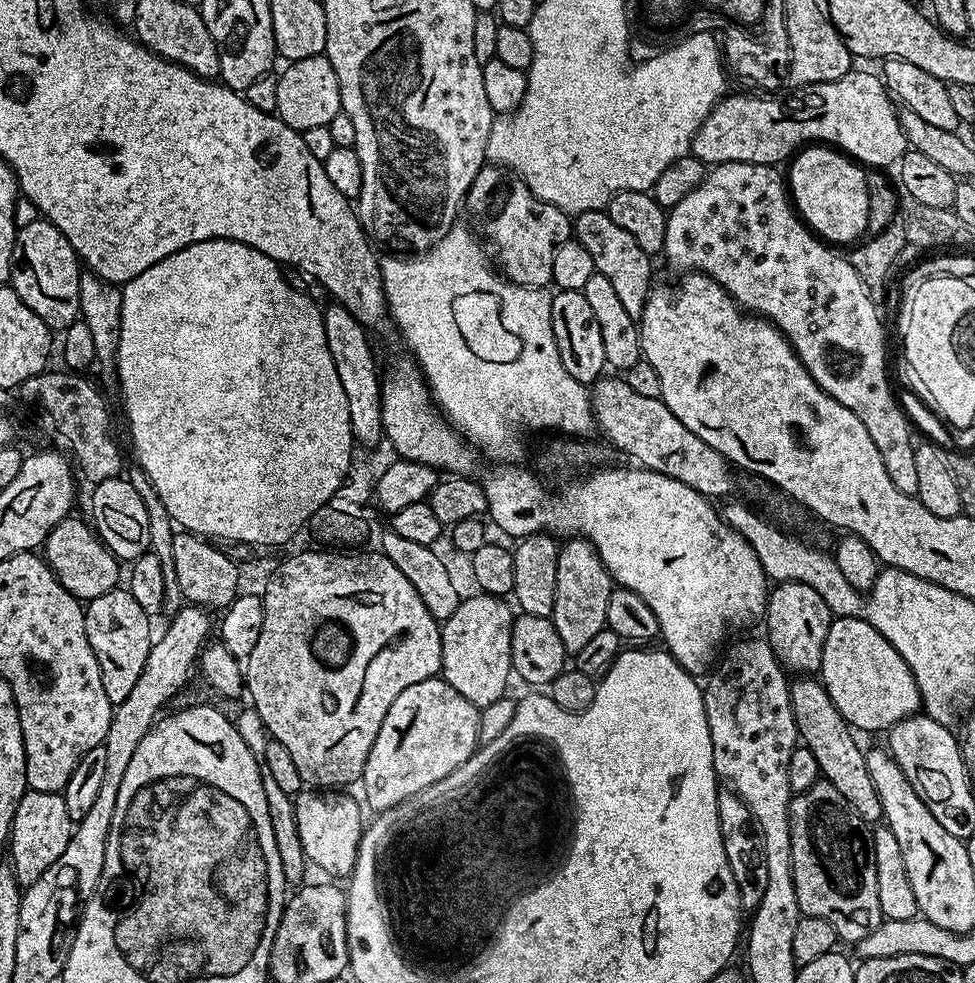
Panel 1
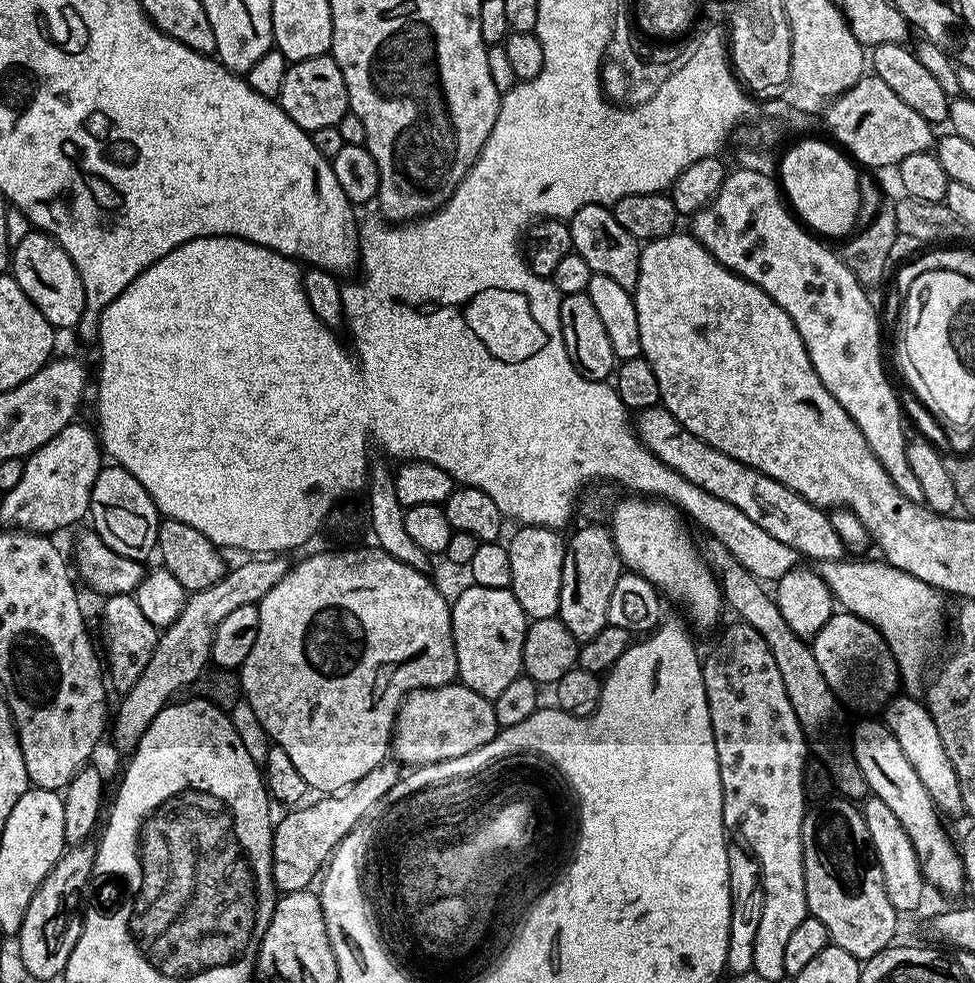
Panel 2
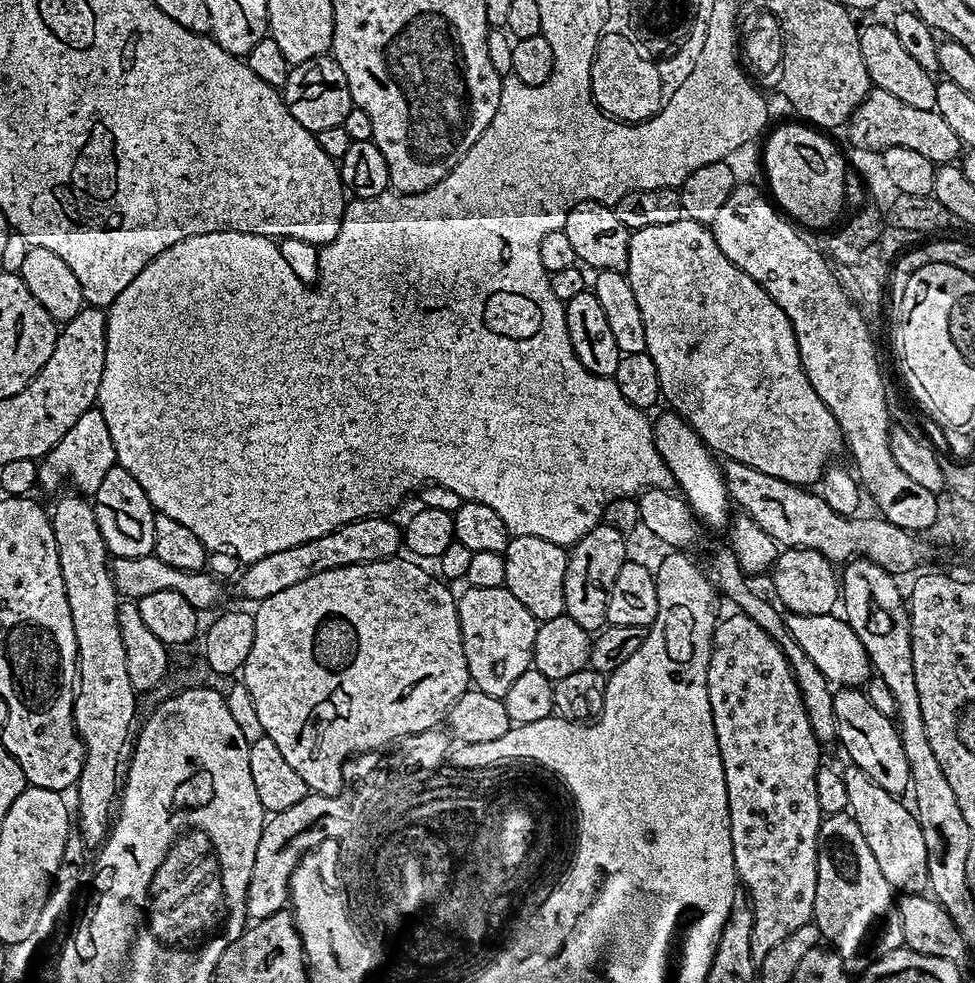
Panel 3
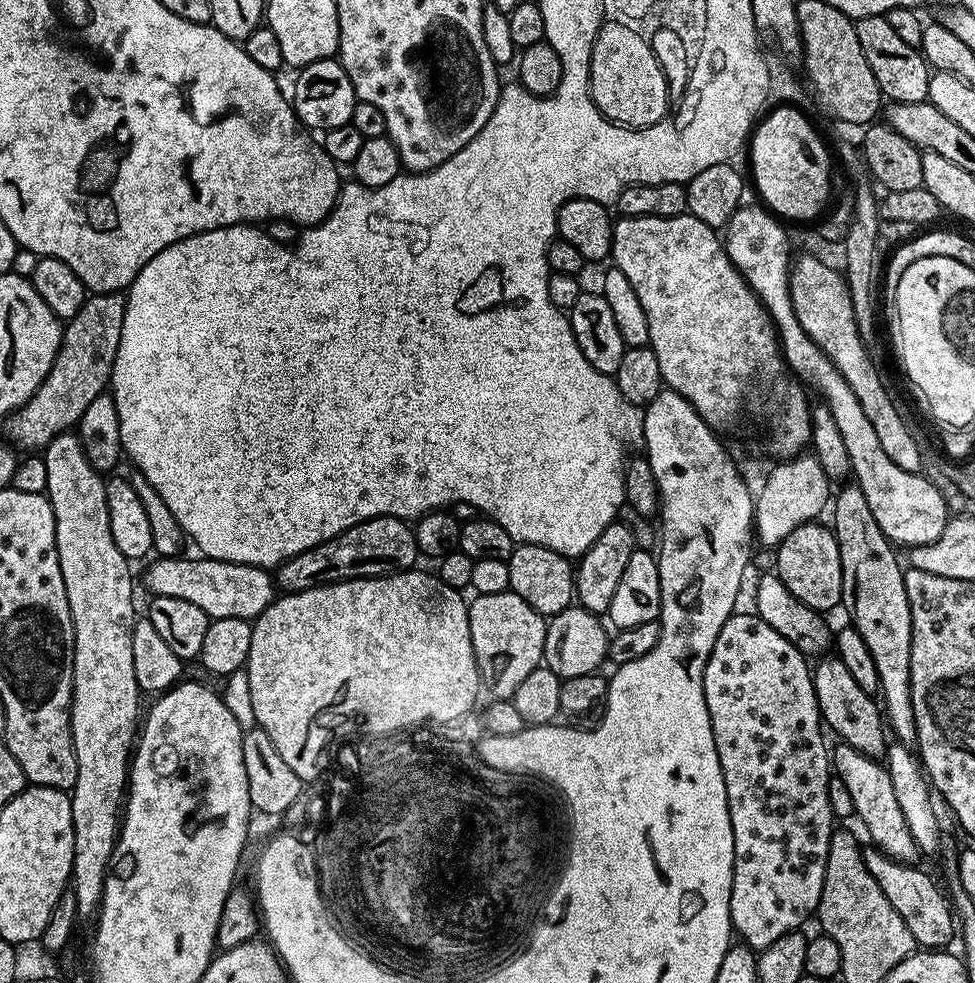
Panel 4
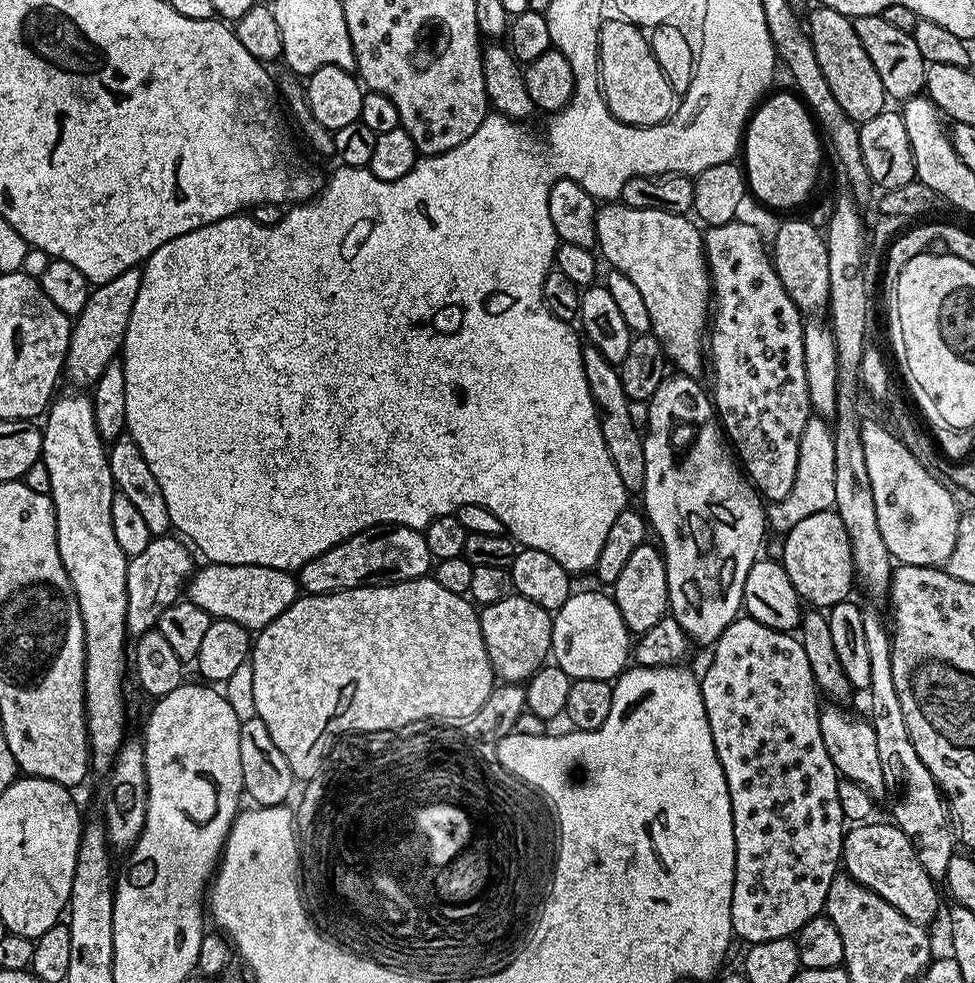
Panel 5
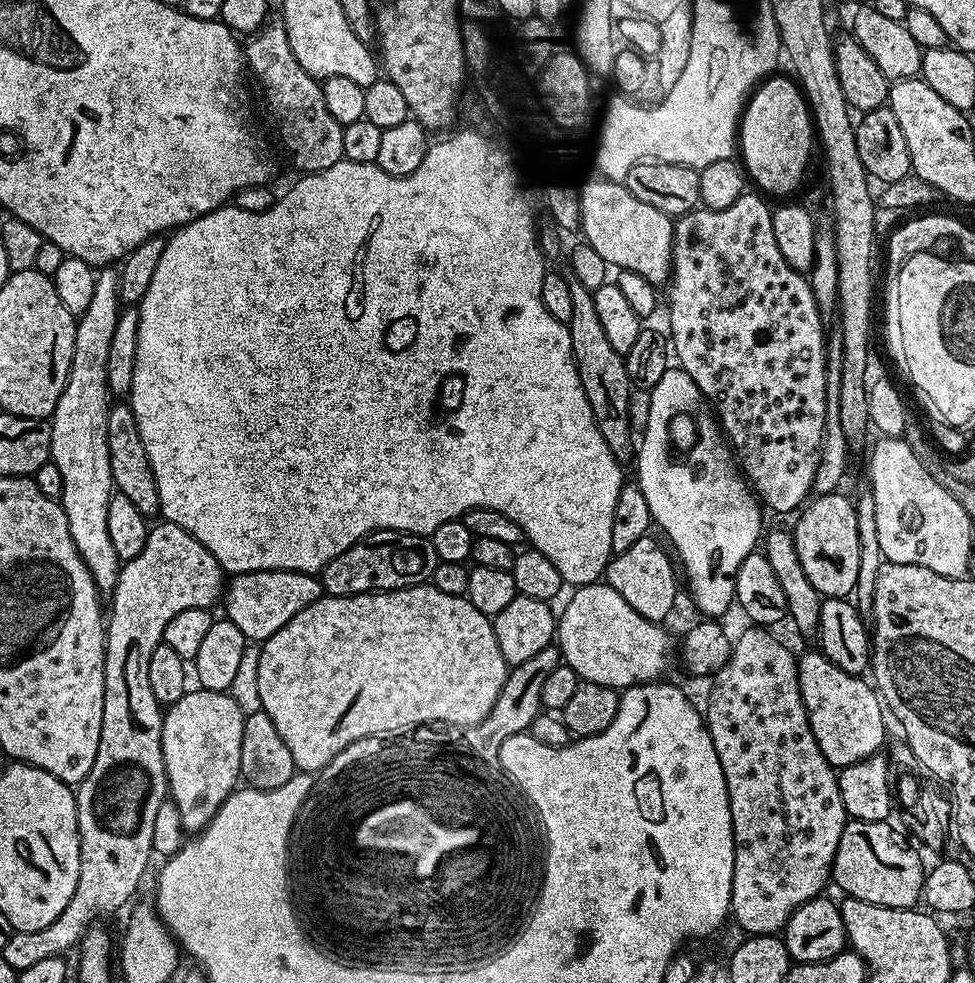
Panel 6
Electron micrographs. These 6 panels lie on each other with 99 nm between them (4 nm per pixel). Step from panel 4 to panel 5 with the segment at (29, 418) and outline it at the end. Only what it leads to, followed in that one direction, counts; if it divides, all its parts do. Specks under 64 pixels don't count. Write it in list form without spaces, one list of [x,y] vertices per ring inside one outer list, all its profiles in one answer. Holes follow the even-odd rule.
[[[131,268],[130,270],[122,270],[122,274],[118,274],[118,278],[110,278],[110,282],[95,285],[89,291],[86,306],[80,311],[79,316],[75,317],[68,343],[68,353],[64,359],[66,380],[76,384],[72,386],[84,390],[95,385],[102,370],[106,370],[106,366],[113,363],[121,355],[126,326],[128,325],[128,315],[130,310],[134,310],[134,301],[138,299],[138,290],[142,290],[142,271],[140,268]]]

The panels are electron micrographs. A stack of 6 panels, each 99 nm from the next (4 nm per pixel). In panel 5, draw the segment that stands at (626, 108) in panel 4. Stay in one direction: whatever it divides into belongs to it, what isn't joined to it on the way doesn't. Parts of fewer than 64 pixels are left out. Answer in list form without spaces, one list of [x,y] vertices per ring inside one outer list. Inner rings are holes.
[[[606,24],[604,32],[600,36],[599,42],[599,64],[597,81],[600,84],[600,94],[605,111],[608,112],[608,120],[611,120],[619,127],[632,127],[633,131],[645,133],[650,130],[650,126],[664,125],[666,122],[674,122],[674,118],[664,118],[668,108],[670,108],[670,90],[664,82],[664,62],[660,54],[650,56],[646,44],[651,44],[648,40],[640,40],[640,36],[624,24]]]

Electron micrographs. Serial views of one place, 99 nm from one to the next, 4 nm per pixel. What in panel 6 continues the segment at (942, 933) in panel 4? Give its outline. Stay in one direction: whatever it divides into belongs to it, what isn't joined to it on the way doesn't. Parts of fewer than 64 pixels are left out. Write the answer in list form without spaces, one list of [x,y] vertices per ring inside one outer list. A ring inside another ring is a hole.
[[[849,819],[838,842],[838,854],[834,854],[833,885],[837,884],[845,897],[879,904],[881,908],[916,908],[924,894],[926,864],[908,845],[900,832],[882,820]]]

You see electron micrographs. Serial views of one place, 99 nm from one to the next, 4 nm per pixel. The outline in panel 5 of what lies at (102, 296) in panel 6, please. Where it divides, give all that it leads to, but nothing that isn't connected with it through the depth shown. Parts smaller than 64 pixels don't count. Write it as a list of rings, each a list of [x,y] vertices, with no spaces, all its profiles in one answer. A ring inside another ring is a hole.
[[[80,390],[73,393],[73,396],[61,395],[53,399],[46,413],[45,424],[42,424],[42,463],[46,470],[50,470],[50,495],[56,511],[58,554],[62,554],[62,566],[66,566],[66,574],[82,614],[84,717],[88,727],[90,768],[93,773],[104,774],[112,767],[126,739],[124,723],[128,720],[128,712],[124,709],[124,651],[130,648],[130,633],[126,626],[126,574],[130,557],[122,550],[122,546],[118,546],[118,538],[114,538],[114,522],[110,518],[114,485],[108,465],[106,441],[98,434],[94,422],[91,395]]]

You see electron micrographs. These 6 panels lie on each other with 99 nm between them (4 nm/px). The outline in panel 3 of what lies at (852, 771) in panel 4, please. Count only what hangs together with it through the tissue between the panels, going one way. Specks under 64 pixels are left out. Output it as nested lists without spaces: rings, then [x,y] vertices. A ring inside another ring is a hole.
[[[851,766],[843,769],[846,782],[846,798],[848,799],[848,812],[858,822],[858,830],[862,830],[874,859],[882,870],[882,878],[890,882],[890,886],[900,894],[920,894],[928,888],[928,859],[926,858],[926,838],[922,838],[920,823],[916,821],[915,811],[901,797],[890,794],[878,786],[878,782],[871,780],[862,770]]]

